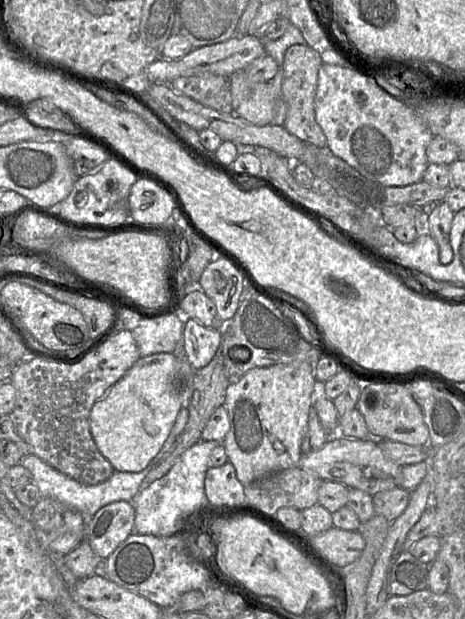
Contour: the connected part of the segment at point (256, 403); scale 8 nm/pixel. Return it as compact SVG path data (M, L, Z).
M295 361L295 362L292 362L292 363L288 363L288 364L276 364L276 365L272 365L272 366L267 366L267 367L256 367L256 368L253 368L251 370L249 370L247 373L245 373L239 380L232 380L232 382L228 385L227 387L227 390L226 390L226 400L225 400L225 407L227 409L227 412L228 412L228 416L229 416L229 421L230 421L230 429L223 441L223 445L226 449L226 453L227 453L227 456L228 456L228 461L231 462L233 464L233 466L235 467L236 469L236 475L237 475L237 478L238 480L242 483L243 486L246 486L246 485L249 485L257 480L260 480L266 476L269 476L273 473L276 473L278 471L281 471L281 470L285 470L285 469L289 469L289 468L292 468L292 467L296 467L296 466L299 466L299 462L300 462L300 459L302 457L302 451L301 451L301 445L302 445L302 442L303 442L303 439L307 433L307 429L308 429L308 417L309 417L309 410L311 408L312 405L314 405L314 402L315 402L315 399L317 397L317 388L319 387L319 383L324 383L324 382L318 382L314 376L314 372L313 372L313 367L309 364L309 362L306 362L306 361Z

